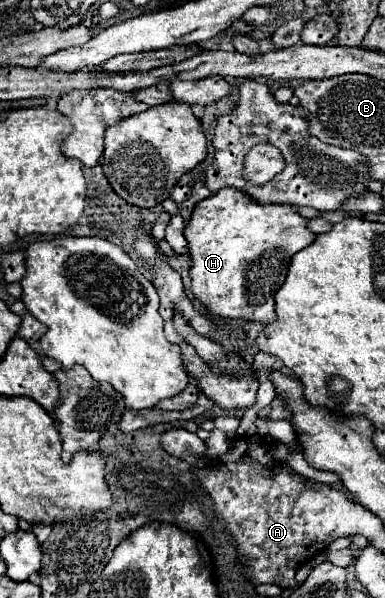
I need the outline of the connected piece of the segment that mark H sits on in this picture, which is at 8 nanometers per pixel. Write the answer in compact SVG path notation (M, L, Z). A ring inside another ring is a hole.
M223 188L195 206L185 238L193 262L189 268L191 292L211 314L271 324L277 318L273 296L287 276L291 256L309 246L315 234L307 230L307 218L299 216L293 206L261 206L239 190Z

